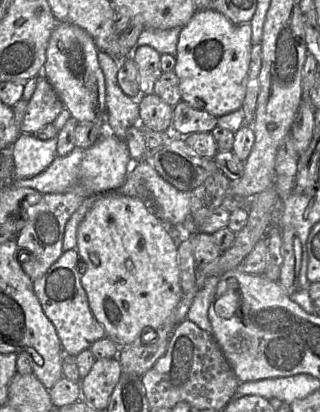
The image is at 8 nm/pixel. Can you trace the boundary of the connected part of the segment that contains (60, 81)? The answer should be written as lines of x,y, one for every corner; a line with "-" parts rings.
66,22
57,24
48,42
41,74
49,80
64,107
79,123
106,120
106,87
98,62
99,51
90,34

